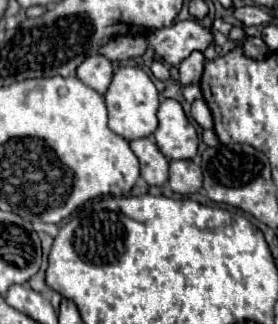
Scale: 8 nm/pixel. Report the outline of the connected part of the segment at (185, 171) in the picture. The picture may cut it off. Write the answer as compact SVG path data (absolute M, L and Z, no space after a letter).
M171 161L169 185L175 193L181 193L181 195L197 193L203 185L201 167L193 161Z

